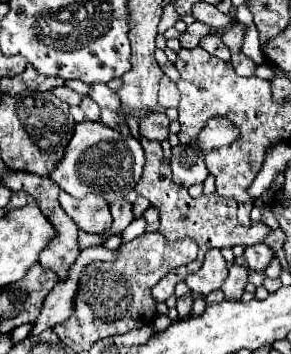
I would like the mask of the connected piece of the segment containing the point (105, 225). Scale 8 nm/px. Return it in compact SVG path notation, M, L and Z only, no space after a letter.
M61 190L59 202L79 230L85 230L89 234L105 234L113 224L109 204L97 194L87 194L85 198L77 200Z

